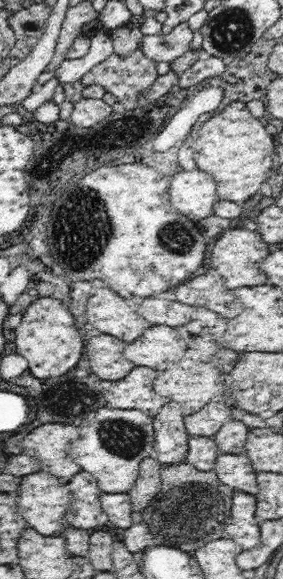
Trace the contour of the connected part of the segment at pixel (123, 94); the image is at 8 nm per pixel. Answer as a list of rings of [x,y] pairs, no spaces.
[[[138,47],[125,58],[112,54],[94,65],[88,73],[84,73],[80,83],[83,88],[100,85],[100,88],[112,93],[126,110],[132,110],[140,105],[137,103],[138,95],[148,89],[156,77],[156,62],[144,56]]]

